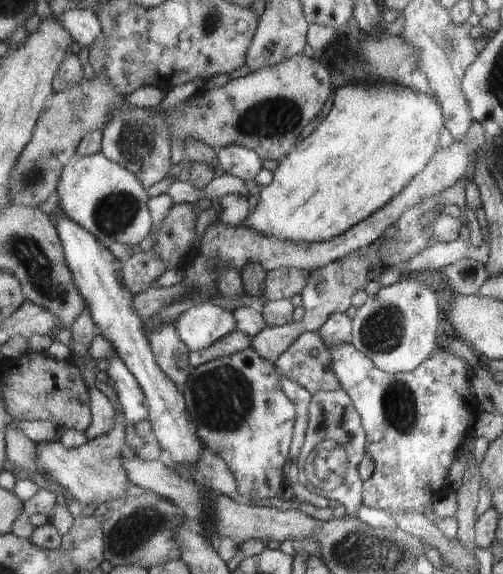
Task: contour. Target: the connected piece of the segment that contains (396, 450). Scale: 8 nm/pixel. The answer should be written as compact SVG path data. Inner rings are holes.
M351 342L331 347L330 366L355 410L361 417L366 434L366 452L372 458L375 469L362 484L362 504L375 507L390 515L398 512L415 511L425 513L435 502L435 476L447 476L449 466L457 456L465 432L469 428L469 416L473 406L481 406L467 384L469 364L449 351L441 349L424 360L415 371L408 373L386 373L378 369L368 356L356 349Z

